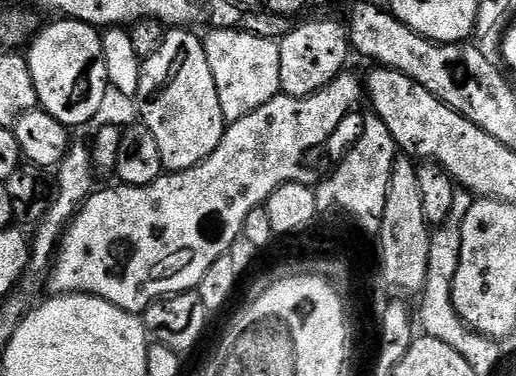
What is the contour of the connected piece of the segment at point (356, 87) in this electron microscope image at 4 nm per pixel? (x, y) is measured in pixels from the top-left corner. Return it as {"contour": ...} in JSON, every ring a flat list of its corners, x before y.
{"contour":[[344,71,334,81,330,81,326,87,313,95,308,97,278,95,271,102,265,103,264,106,257,108,252,114,246,115,240,121,228,124,227,130,223,133,221,143,217,145,217,151,213,151,213,155,209,159,197,163,197,167,189,167,180,173,164,172,163,176,148,185,124,185,119,183,116,184,116,189,96,188,91,196,88,197,86,203,76,213,67,230,63,232,63,239,59,242,51,272,47,274,45,282,45,289,48,289,48,294,88,293,91,297,100,297,117,307,121,307,126,313,143,315,146,314,148,307,164,297,198,290,201,279,205,279,205,271,209,271,209,267,213,267,213,263,217,263,217,259,221,259,221,255,225,255,225,251,229,251,229,247,233,247,235,240,243,236,245,219,249,219,249,215,253,210,266,206,267,200,271,198,273,191,277,191,277,187,281,187,290,181,300,180,299,168,302,167,307,153,313,152,318,145,325,144,338,131,339,124,347,117,347,112,359,100,364,100,364,97,364,82,360,78,358,81,350,71]]}

